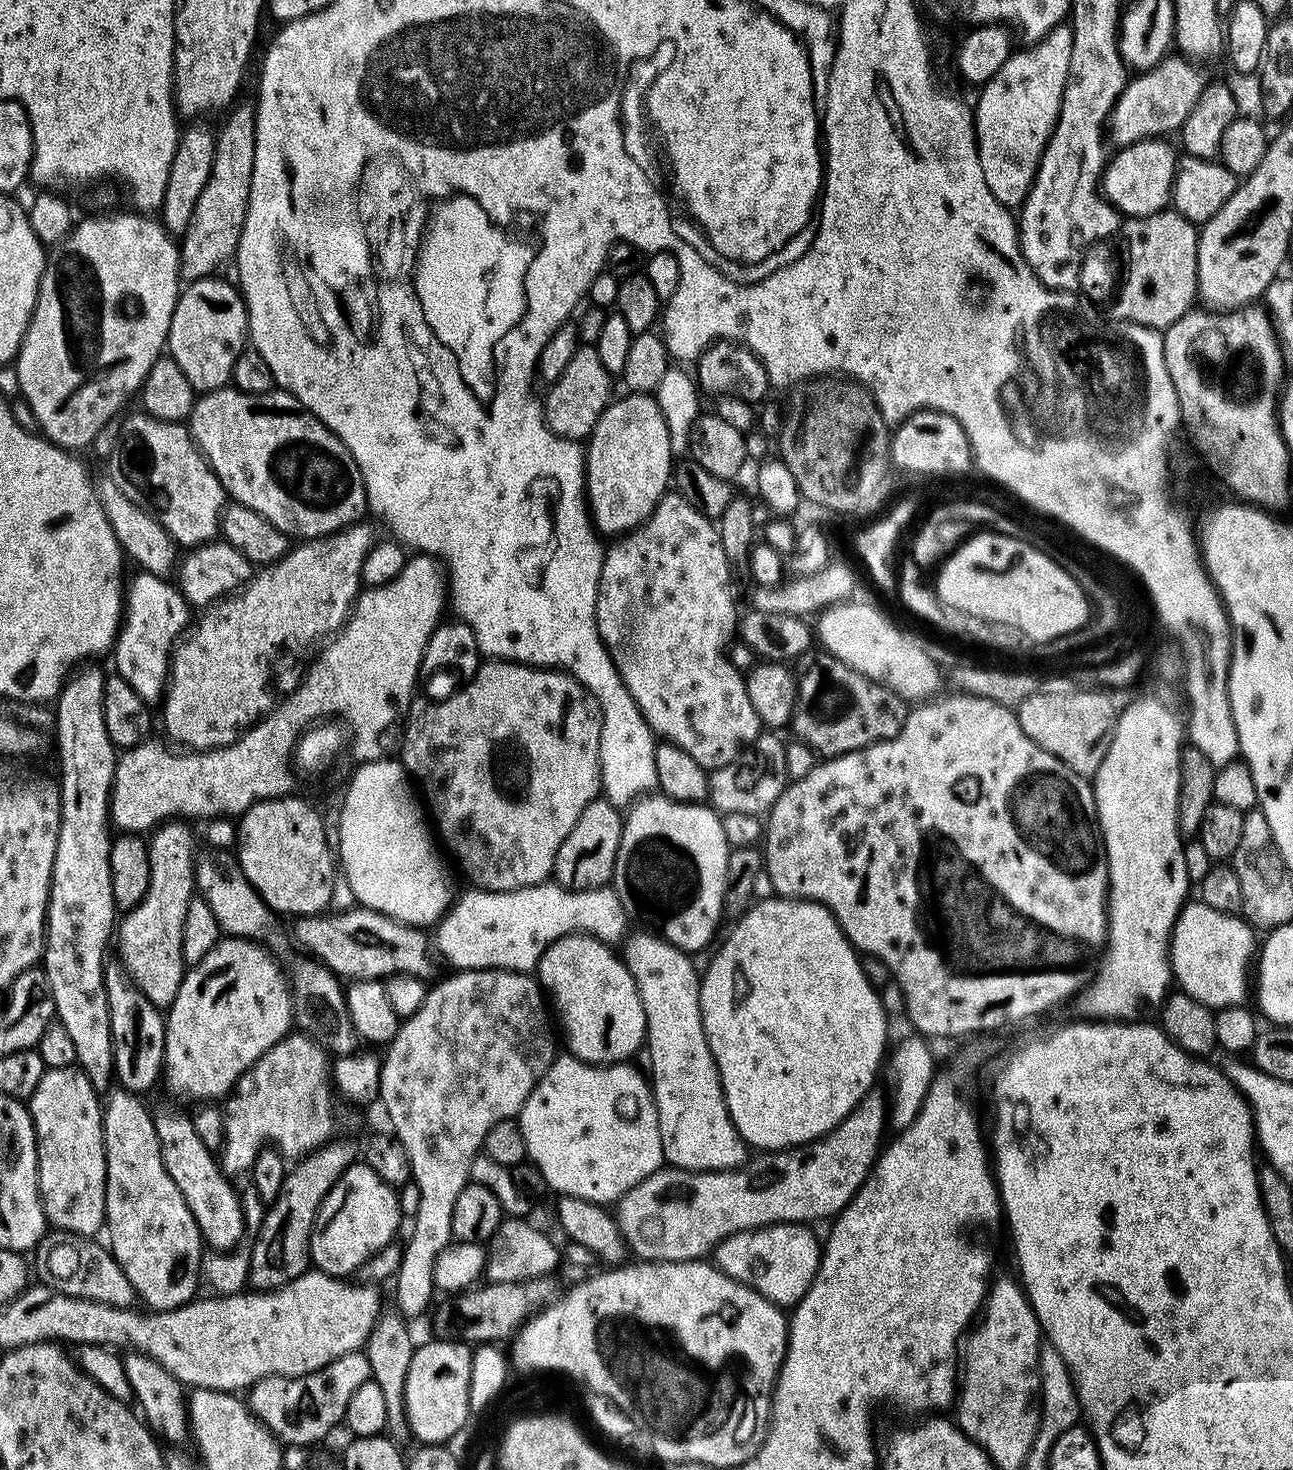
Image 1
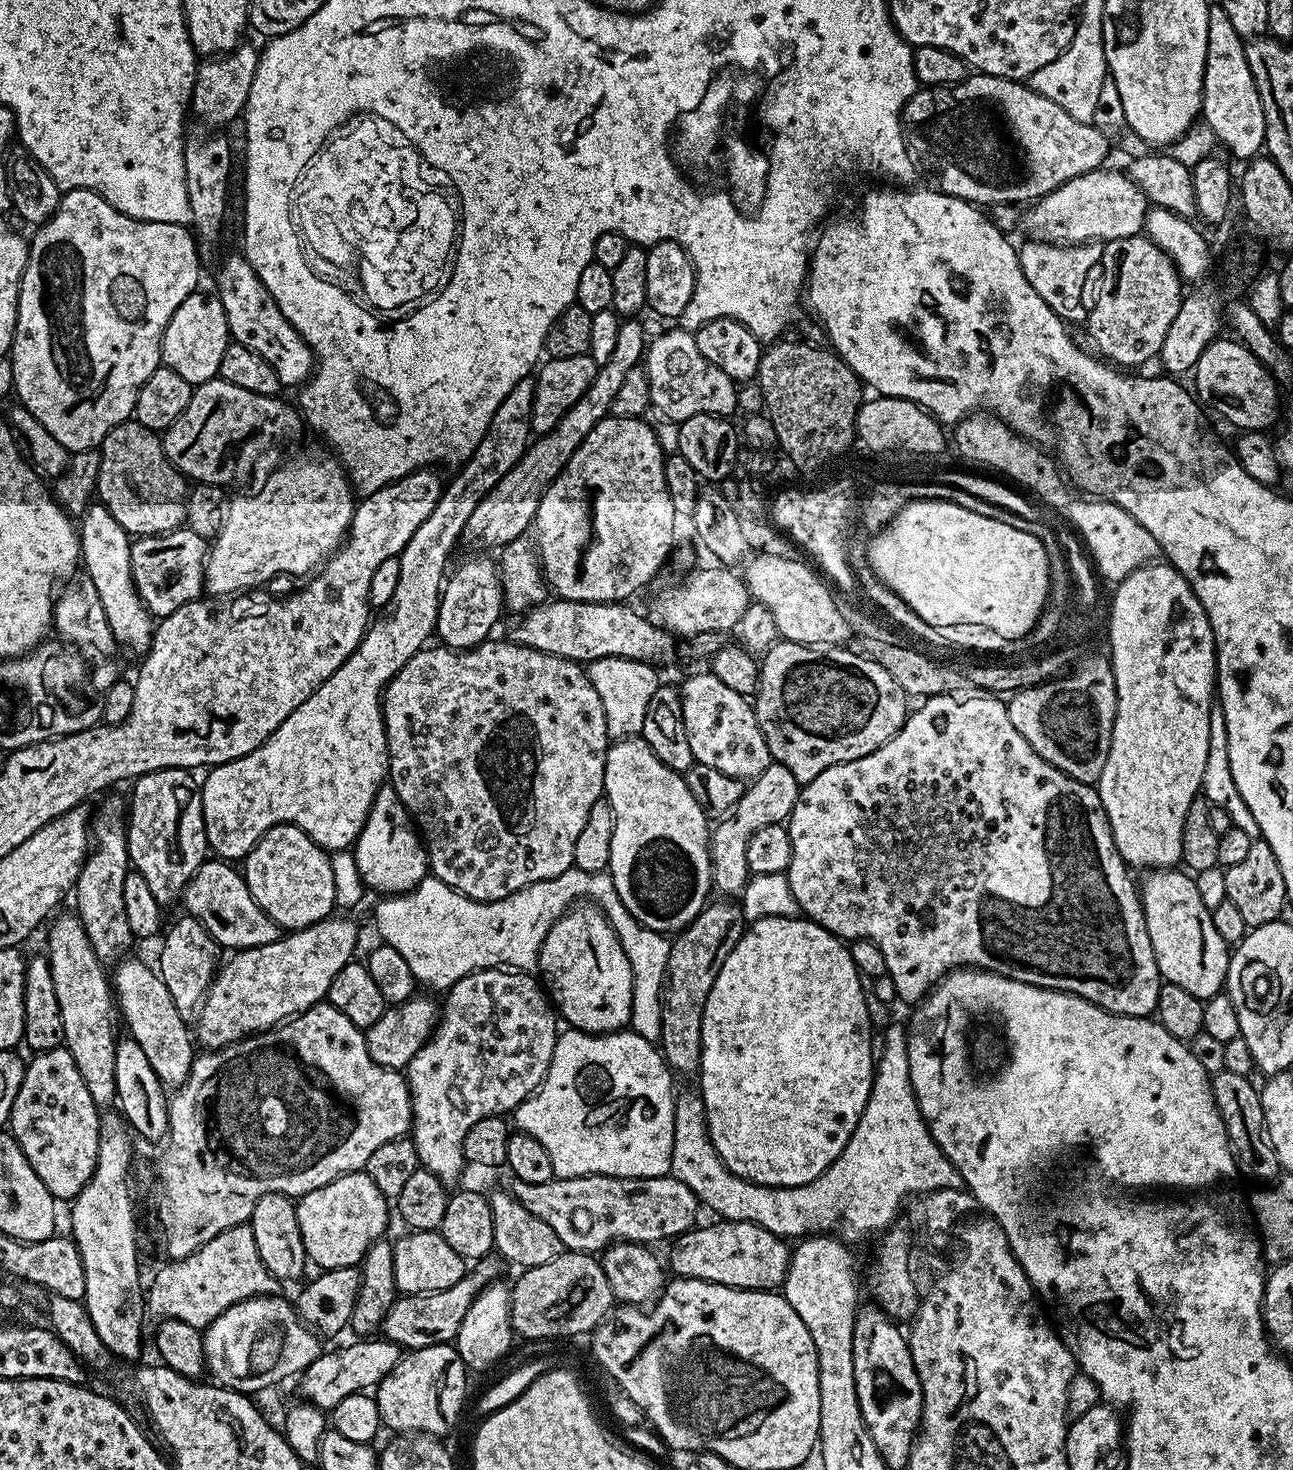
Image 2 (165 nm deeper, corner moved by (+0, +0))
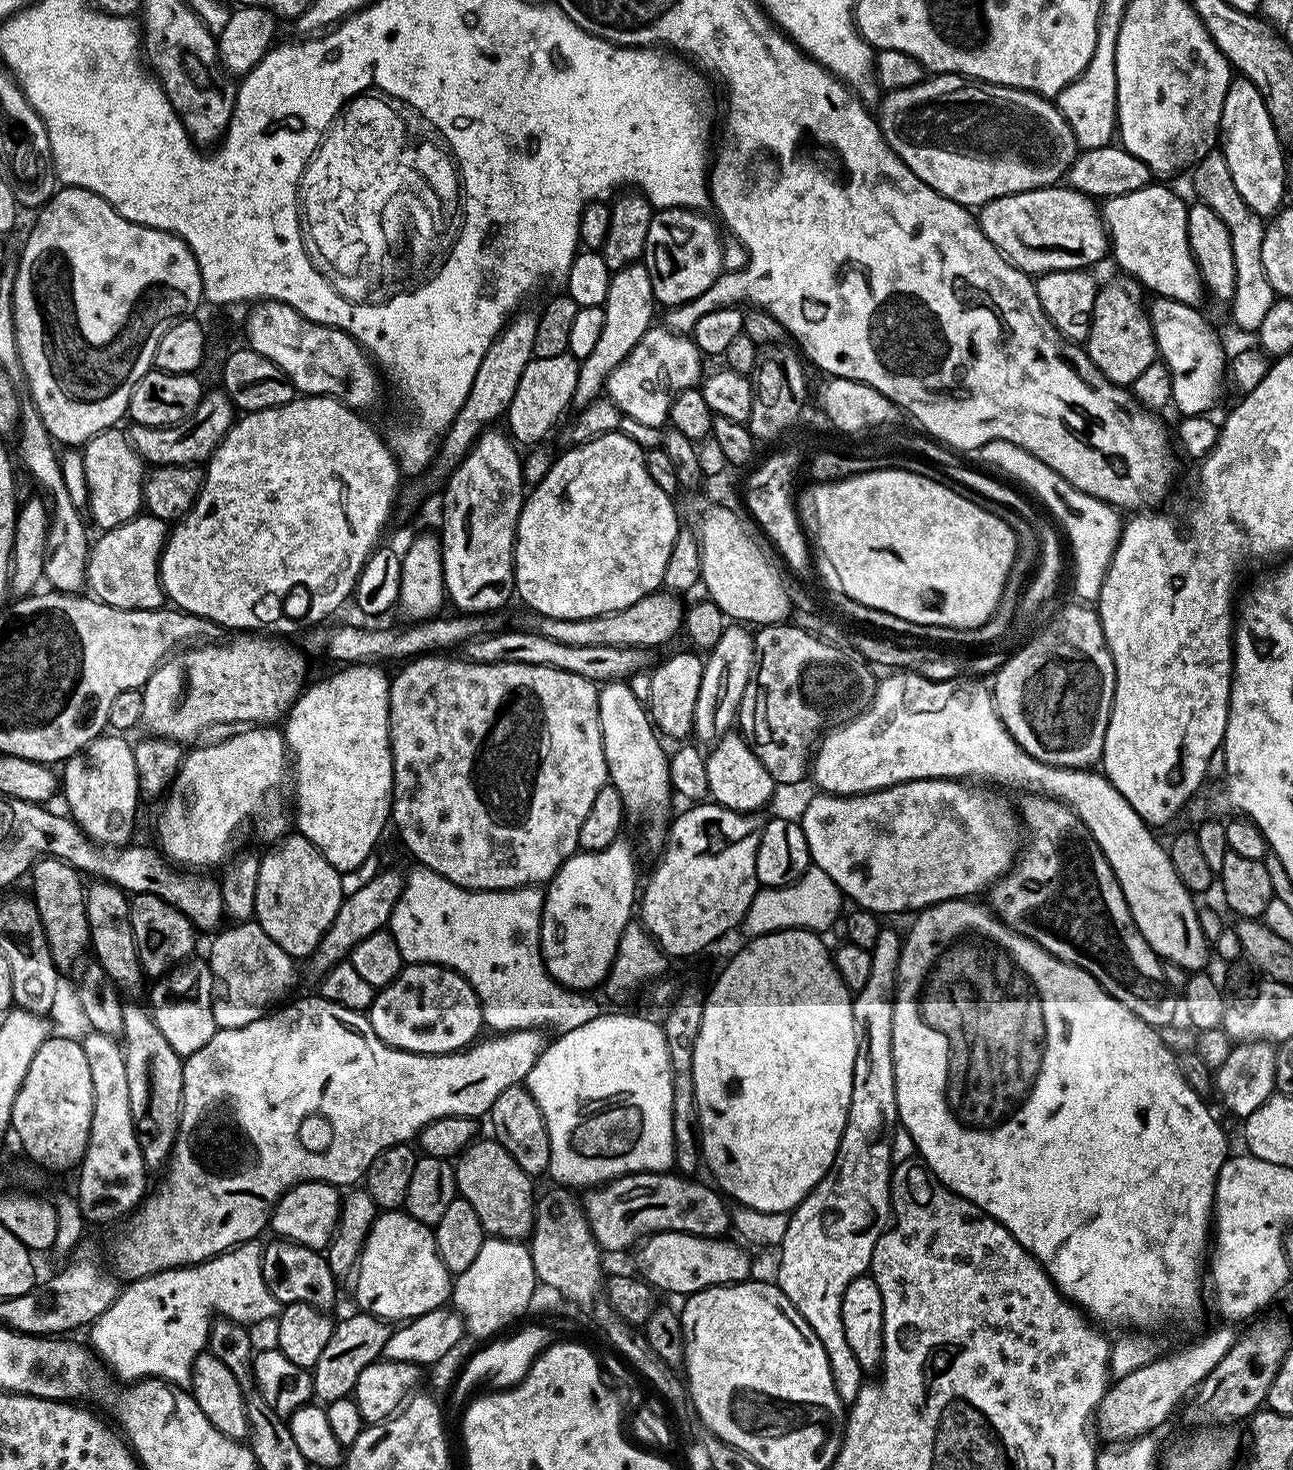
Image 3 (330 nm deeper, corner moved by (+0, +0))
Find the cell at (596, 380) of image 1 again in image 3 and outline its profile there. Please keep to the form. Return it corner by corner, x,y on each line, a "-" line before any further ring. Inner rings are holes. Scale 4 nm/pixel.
563,352
558,354
558,358
533,358
526,366
526,370
522,370
522,378
518,381
518,390
514,390
514,402
510,402
506,413
506,421
508,420
509,428
507,428
507,431
517,445
528,444
527,446
536,446
544,442
544,439
548,436
548,431
559,422
560,415
567,408
571,409
573,407
574,386
578,386
579,369
580,361
575,360
567,352

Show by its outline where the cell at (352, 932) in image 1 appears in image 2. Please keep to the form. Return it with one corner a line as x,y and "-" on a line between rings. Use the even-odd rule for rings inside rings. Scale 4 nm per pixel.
219,858
205,859
203,866
192,875
184,888
182,904
185,904
187,915
202,922
202,926
214,938
221,948
243,950
266,946
281,939
282,929
279,924
265,914
262,906
254,902
254,894
246,886
243,875
236,872
231,863

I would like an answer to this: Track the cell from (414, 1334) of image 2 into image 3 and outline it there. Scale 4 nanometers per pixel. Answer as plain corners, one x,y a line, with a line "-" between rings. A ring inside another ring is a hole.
355,1314
337,1323
332,1329
330,1342
326,1342
326,1350
311,1368
312,1395
317,1401
330,1405
336,1400
343,1400
353,1395
356,1379
362,1370
378,1359
381,1359
384,1347
388,1341
389,1325
376,1316

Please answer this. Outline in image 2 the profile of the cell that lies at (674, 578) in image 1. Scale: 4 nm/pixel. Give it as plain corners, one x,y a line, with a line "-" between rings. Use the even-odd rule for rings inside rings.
711,670
690,677
679,685
679,690
686,734
697,764
714,766
714,770
722,770
722,774
748,782
773,763
749,697
730,690
730,686
725,686

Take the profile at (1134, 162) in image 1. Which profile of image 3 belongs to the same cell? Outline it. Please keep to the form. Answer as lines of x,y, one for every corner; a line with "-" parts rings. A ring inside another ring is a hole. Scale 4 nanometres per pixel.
1071,186
1035,188
1006,198
994,198
979,209
978,219
982,234
994,242
994,246
1016,268
1029,274
1043,274
1058,270
1088,270
1110,252
1109,232
1097,201
1091,196
1074,190

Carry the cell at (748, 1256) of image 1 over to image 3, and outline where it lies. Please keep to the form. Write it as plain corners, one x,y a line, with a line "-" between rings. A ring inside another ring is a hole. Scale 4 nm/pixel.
655,1232
639,1245
639,1275
651,1284
653,1289
661,1293
677,1292
680,1298
701,1292
703,1288
739,1284
749,1279
751,1272
748,1271
752,1268
752,1260
735,1239
728,1239
718,1236
691,1236
685,1232

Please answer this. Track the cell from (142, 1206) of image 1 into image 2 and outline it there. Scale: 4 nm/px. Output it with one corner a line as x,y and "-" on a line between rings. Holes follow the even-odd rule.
75,914
59,916
47,925
46,955
54,974
54,994
58,994
58,1010
62,1010
63,1047
74,1058
74,1066
78,1066
78,1074
82,1074
82,1082
86,1082
90,1098
94,1098
98,1106
108,1106
116,1099
114,1054
118,1035
116,1036
116,1028
112,1025
114,989
109,973
104,973
105,965
94,954
90,938
86,938
86,930
80,924
80,917

